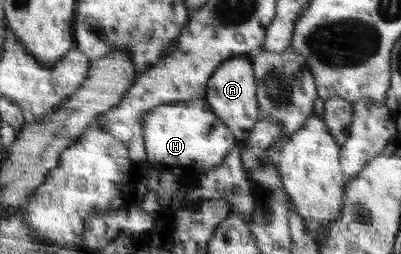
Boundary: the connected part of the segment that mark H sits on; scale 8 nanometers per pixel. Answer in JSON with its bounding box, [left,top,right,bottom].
[143,97,238,180]

